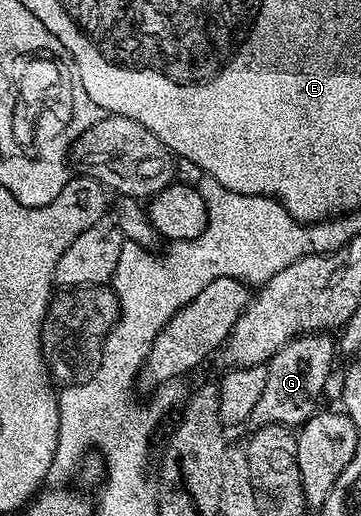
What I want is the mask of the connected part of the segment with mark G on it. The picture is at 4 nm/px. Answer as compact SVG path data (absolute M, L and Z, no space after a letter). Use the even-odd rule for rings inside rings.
M329 331L308 332L304 336L295 336L271 360L266 361L266 381L264 394L260 402L252 409L249 423L254 426L264 424L285 424L301 426L308 417L313 416L319 407L318 399L326 388L326 379L330 376L330 367L336 357L336 340Z

